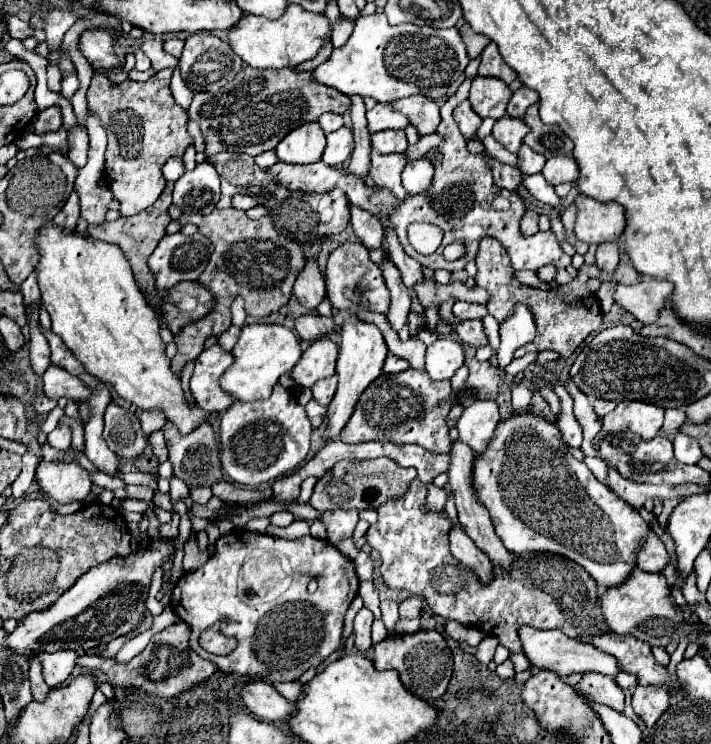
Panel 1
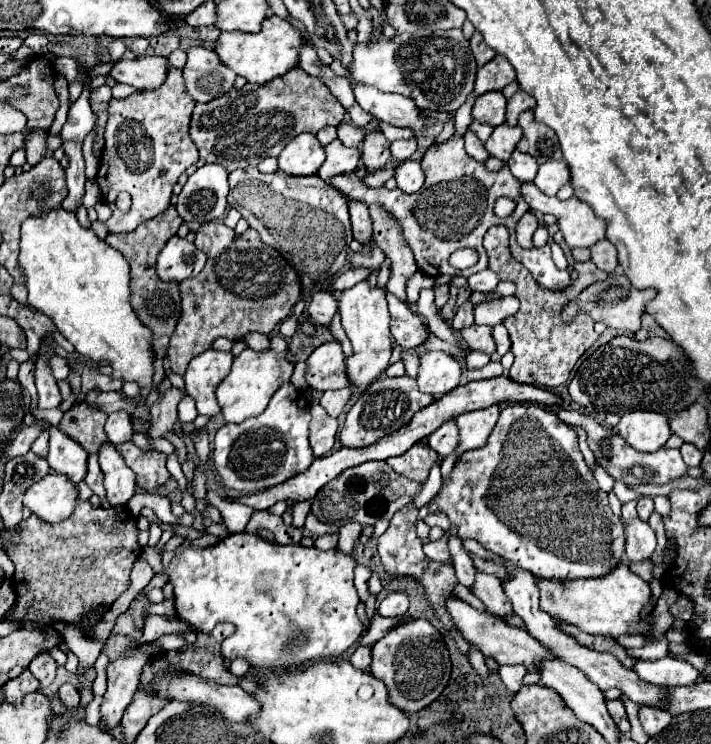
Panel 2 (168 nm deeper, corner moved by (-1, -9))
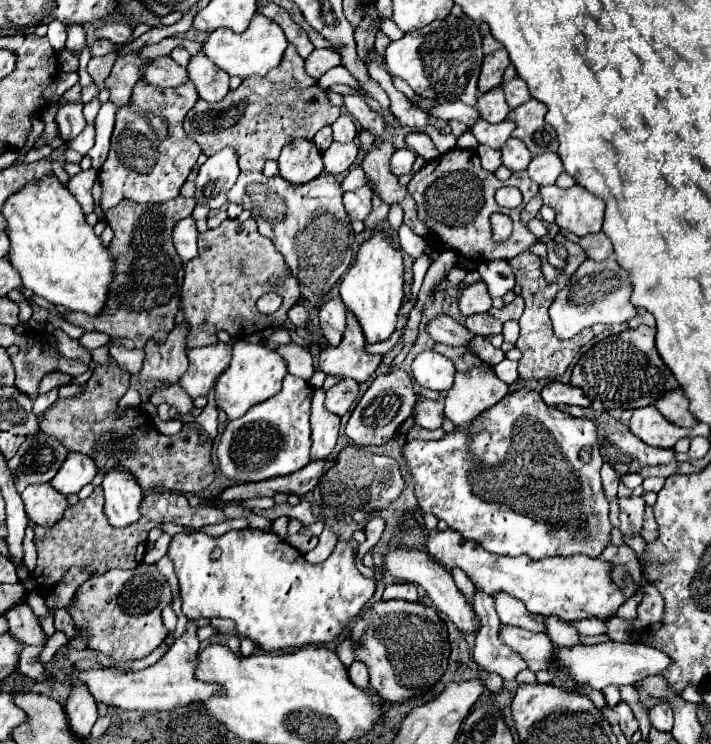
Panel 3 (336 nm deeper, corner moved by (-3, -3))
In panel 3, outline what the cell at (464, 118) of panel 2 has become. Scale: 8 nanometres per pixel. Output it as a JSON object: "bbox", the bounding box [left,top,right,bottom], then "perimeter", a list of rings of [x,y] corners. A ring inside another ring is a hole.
{"bbox":[456,129,478,149],"perimeter":[[[466,129],[466,131],[458,137],[458,143],[456,143],[456,147],[460,147],[460,149],[476,149],[476,145],[478,145],[478,141],[476,141],[476,137],[472,135],[470,129]]]}

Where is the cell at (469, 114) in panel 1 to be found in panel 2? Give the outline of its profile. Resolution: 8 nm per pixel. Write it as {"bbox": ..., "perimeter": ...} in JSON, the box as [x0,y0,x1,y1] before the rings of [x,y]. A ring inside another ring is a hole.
{"bbox":[464,131,490,163],"perimeter":[[[468,131],[466,135],[464,135],[464,141],[466,141],[466,151],[468,151],[468,155],[470,157],[474,157],[476,161],[480,161],[480,163],[484,163],[490,155],[488,155],[488,151],[484,149],[484,143],[472,133],[472,131]]]}

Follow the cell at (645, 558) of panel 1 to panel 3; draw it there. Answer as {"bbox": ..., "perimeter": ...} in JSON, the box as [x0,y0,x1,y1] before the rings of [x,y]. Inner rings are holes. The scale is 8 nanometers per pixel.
{"bbox":[620,497,644,537],"perimeter":[[[642,497],[620,499],[620,531],[628,537],[640,535],[644,523],[644,501]]]}

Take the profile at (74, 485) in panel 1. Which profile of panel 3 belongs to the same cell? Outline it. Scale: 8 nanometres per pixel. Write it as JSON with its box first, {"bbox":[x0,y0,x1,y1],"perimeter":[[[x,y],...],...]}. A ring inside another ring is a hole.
{"bbox":[22,483,70,525],"perimeter":[[[34,483],[28,485],[22,493],[24,499],[24,507],[28,513],[28,519],[36,525],[54,525],[58,519],[62,519],[66,507],[70,505],[66,495],[56,493],[56,489],[50,483]]]}

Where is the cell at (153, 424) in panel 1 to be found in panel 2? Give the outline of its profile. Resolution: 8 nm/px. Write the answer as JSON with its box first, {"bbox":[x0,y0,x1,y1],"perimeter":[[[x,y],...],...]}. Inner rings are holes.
{"bbox":[168,221,302,375],"perimeter":[[[212,221],[202,225],[194,245],[208,255],[208,261],[200,275],[180,281],[182,315],[168,349],[172,371],[178,375],[184,375],[188,363],[210,349],[218,337],[240,341],[252,331],[272,333],[290,317],[302,291],[294,267],[276,249],[262,243],[254,229],[236,237],[234,229],[228,229],[222,221]]]}

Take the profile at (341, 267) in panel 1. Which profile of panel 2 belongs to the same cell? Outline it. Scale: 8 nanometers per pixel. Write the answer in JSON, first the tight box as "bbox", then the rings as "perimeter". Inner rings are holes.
{"bbox":[388,293,430,349],"perimeter":[[[388,293],[388,307],[392,315],[390,331],[402,349],[414,349],[430,337],[426,323],[410,311],[408,303],[402,303],[392,293]]]}

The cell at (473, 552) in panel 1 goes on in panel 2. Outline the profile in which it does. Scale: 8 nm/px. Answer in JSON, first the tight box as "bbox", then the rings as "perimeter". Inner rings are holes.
{"bbox":[474,573,514,619],"perimeter":[[[476,573],[476,591],[474,595],[484,603],[486,611],[492,615],[498,615],[502,619],[508,619],[514,615],[512,603],[508,601],[502,583],[494,575],[480,575]]]}

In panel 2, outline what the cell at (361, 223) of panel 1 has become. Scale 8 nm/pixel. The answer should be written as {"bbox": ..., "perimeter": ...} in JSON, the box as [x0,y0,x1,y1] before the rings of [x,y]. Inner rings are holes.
{"bbox":[348,201,372,243],"perimeter":[[[350,201],[348,207],[350,207],[354,239],[360,243],[366,243],[368,239],[372,239],[372,219],[368,215],[368,207],[364,207],[362,201]]]}

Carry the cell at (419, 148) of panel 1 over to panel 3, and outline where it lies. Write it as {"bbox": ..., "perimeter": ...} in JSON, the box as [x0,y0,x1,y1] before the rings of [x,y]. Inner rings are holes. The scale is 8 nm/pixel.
{"bbox":[341,165,368,192],"perimeter":[[[354,165],[354,167],[350,169],[350,173],[342,179],[341,185],[344,192],[354,191],[358,189],[358,187],[366,185],[366,181],[368,181],[368,177],[366,177],[366,173],[362,171],[362,167],[360,167],[360,165]]]}

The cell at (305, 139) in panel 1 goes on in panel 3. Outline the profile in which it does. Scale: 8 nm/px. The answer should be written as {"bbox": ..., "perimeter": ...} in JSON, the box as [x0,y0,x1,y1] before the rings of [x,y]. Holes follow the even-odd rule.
{"bbox":[278,139,322,185],"perimeter":[[[298,139],[282,149],[278,165],[280,177],[294,185],[302,185],[322,173],[322,153],[314,141]]]}

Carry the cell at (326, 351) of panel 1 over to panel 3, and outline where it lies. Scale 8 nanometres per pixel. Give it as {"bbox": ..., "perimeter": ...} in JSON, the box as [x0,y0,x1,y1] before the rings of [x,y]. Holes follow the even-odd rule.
{"bbox":[318,311,380,383],"perimeter":[[[348,311],[348,323],[346,333],[340,341],[340,345],[324,347],[318,357],[318,367],[326,375],[334,375],[340,379],[354,379],[358,383],[366,381],[376,367],[380,365],[380,355],[368,355],[364,353],[364,335],[358,325],[358,319],[352,317]]]}

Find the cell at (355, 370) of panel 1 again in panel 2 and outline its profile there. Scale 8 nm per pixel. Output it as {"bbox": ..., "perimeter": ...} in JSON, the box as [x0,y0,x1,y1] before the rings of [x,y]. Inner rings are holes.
{"bbox":[338,281,392,389],"perimeter":[[[360,281],[352,289],[342,291],[338,309],[340,309],[340,317],[342,317],[342,327],[354,347],[354,355],[346,359],[348,379],[352,381],[352,385],[366,389],[372,381],[376,381],[384,373],[384,369],[388,367],[390,355],[392,355],[392,335],[390,335],[390,313],[388,313],[388,303],[386,303],[386,289],[370,287],[368,281]]]}

